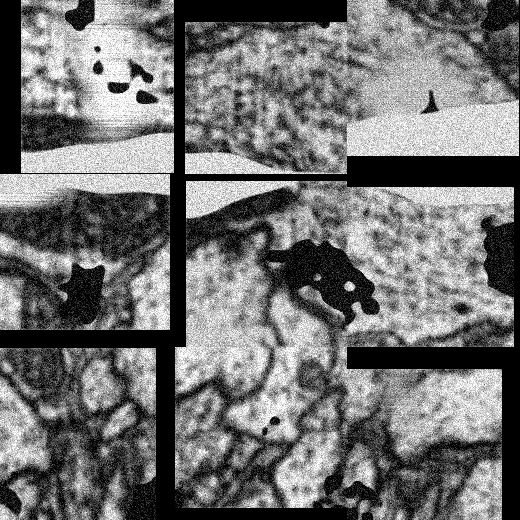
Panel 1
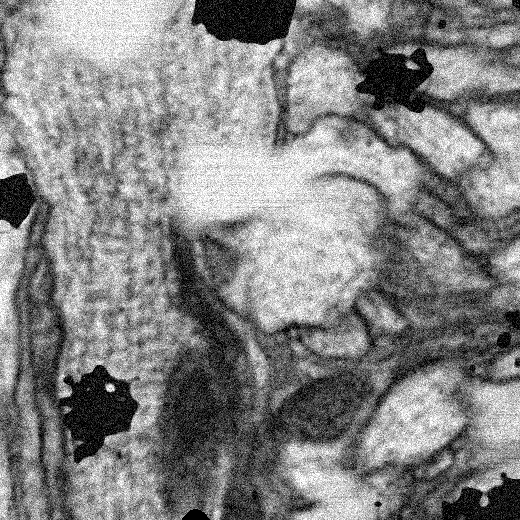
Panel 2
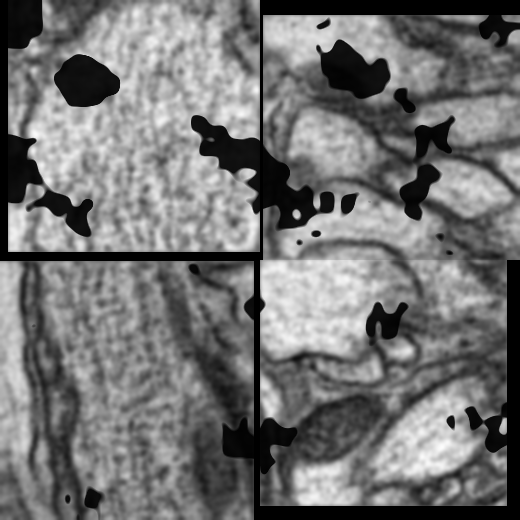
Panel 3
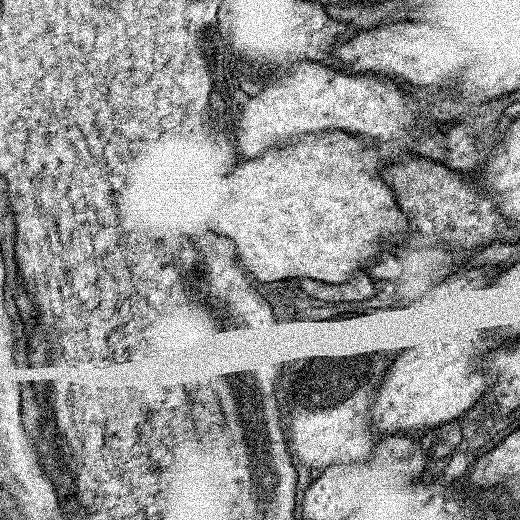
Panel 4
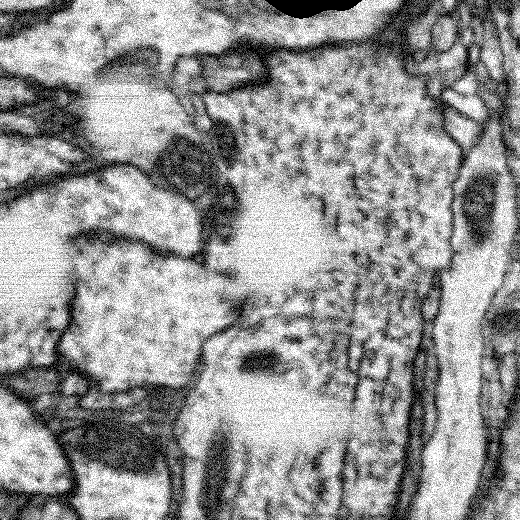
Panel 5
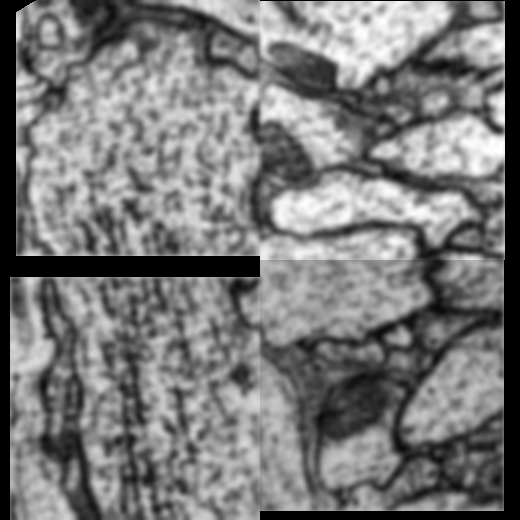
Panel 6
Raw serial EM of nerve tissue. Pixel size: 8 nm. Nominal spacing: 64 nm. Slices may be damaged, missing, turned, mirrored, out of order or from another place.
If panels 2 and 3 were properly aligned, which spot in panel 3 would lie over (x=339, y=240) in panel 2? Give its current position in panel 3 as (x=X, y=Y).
(x=335, y=275)

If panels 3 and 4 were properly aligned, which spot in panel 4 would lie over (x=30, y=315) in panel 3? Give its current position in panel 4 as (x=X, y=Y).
(x=3, y=233)

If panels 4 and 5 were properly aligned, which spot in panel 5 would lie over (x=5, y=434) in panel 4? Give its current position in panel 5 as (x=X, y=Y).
(x=449, y=454)

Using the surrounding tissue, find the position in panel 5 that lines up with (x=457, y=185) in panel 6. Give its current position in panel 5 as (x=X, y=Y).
(x=7, y=198)

